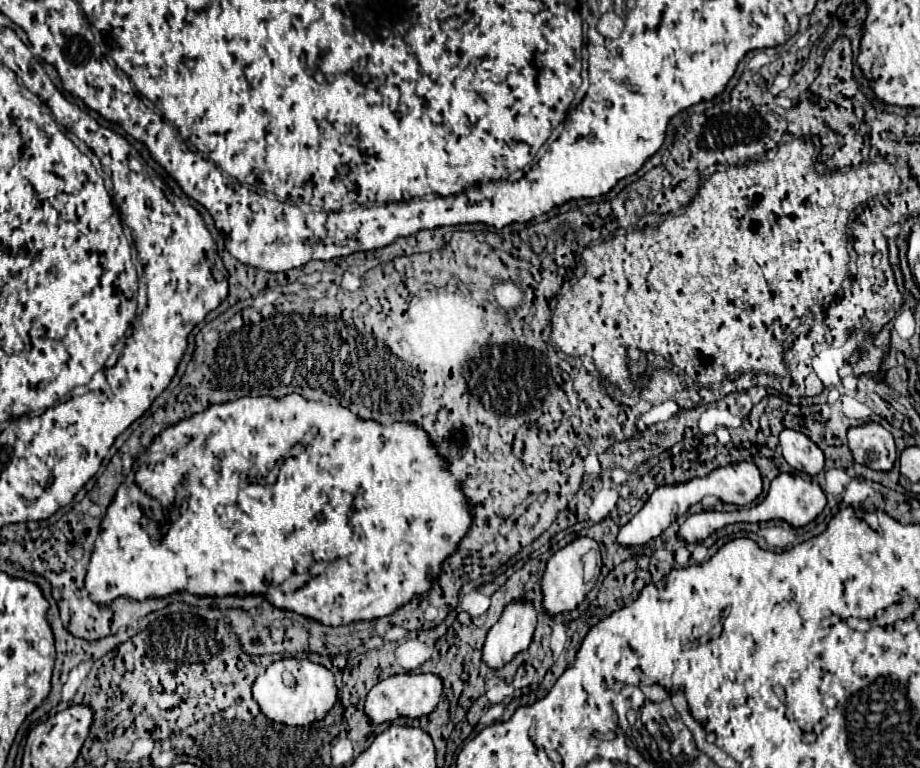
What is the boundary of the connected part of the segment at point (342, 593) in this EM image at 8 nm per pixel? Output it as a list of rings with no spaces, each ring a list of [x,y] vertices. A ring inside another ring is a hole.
[[[286,395],[284,399],[274,397],[242,397],[230,403],[212,405],[206,411],[180,421],[178,425],[168,427],[160,437],[152,441],[146,453],[136,461],[132,473],[128,475],[128,483],[138,485],[144,489],[146,495],[162,501],[164,505],[172,503],[178,485],[186,489],[186,495],[180,501],[180,519],[172,523],[164,523],[164,535],[154,547],[146,535],[148,517],[138,503],[132,503],[128,497],[124,501],[114,501],[108,507],[106,519],[102,521],[102,533],[96,539],[94,553],[88,565],[86,575],[86,589],[96,603],[110,603],[112,599],[126,595],[132,599],[146,599],[146,597],[164,597],[178,591],[188,591],[194,595],[210,595],[210,597],[224,597],[224,595],[248,595],[248,593],[262,593],[270,599],[274,607],[296,611],[304,617],[316,619],[324,625],[346,625],[352,621],[362,619],[378,619],[392,615],[398,607],[408,603],[414,595],[426,595],[430,589],[431,580],[440,575],[442,561],[458,547],[460,539],[466,535],[470,527],[470,511],[464,503],[464,495],[460,485],[456,483],[448,465],[444,465],[442,457],[438,455],[436,447],[432,445],[430,437],[418,429],[414,423],[392,423],[382,425],[376,421],[362,421],[360,417],[352,415],[344,407],[334,407],[322,401],[306,401],[300,395]],[[292,573],[302,575],[302,585],[298,587],[282,587]]]

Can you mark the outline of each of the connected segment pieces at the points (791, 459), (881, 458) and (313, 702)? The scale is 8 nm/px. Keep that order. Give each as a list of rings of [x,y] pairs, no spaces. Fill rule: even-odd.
[[[794,429],[780,431],[780,447],[786,463],[808,475],[816,475],[824,467],[824,453],[804,433]]]
[[[868,421],[848,429],[848,447],[854,461],[876,471],[890,471],[896,461],[896,445],[890,431]]]
[[[280,659],[266,667],[252,685],[254,701],[260,705],[260,711],[278,723],[284,725],[310,725],[316,719],[322,719],[336,703],[338,689],[334,685],[334,675],[308,659]]]

